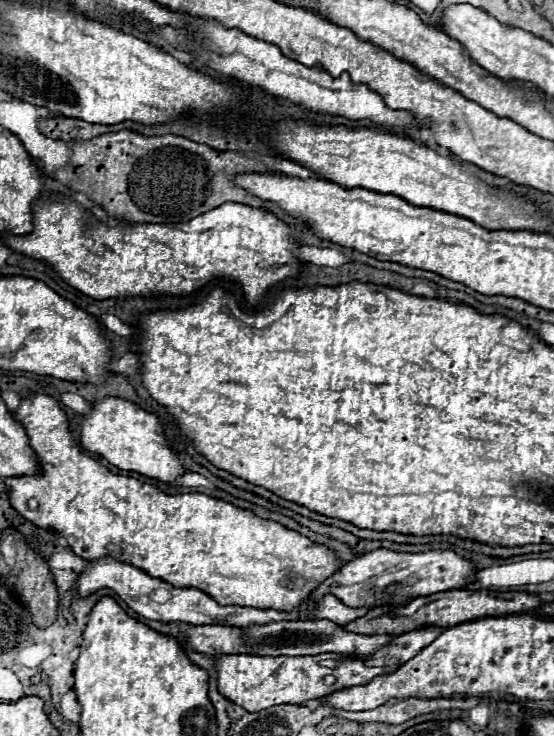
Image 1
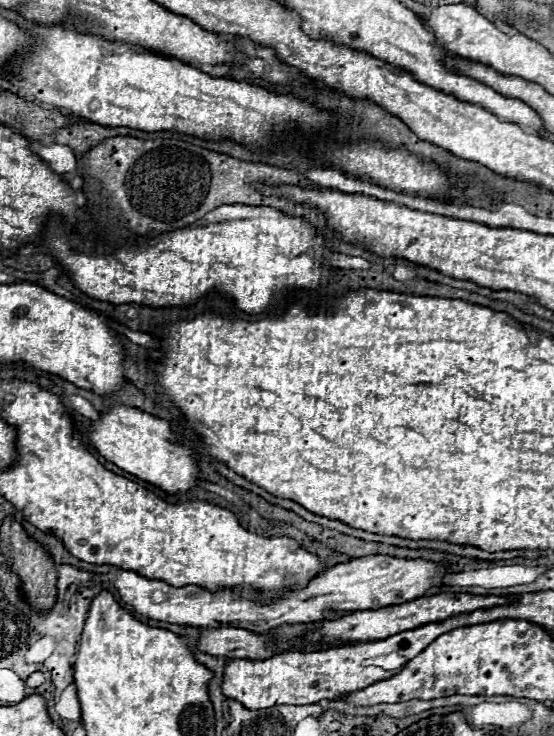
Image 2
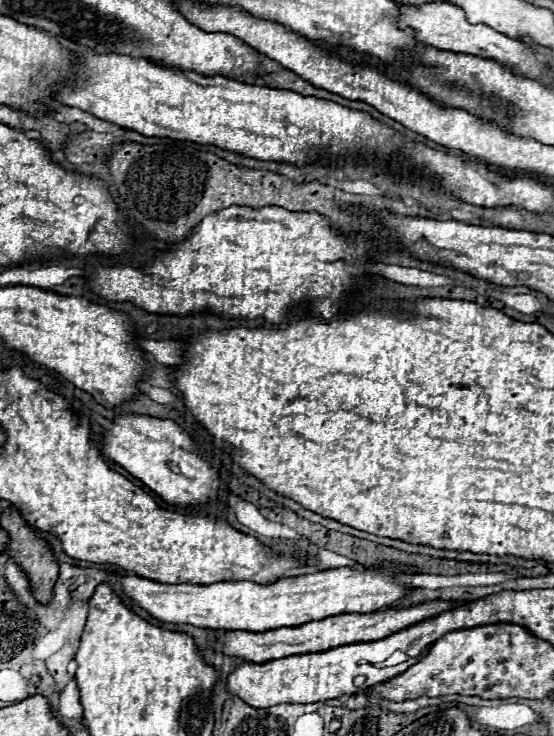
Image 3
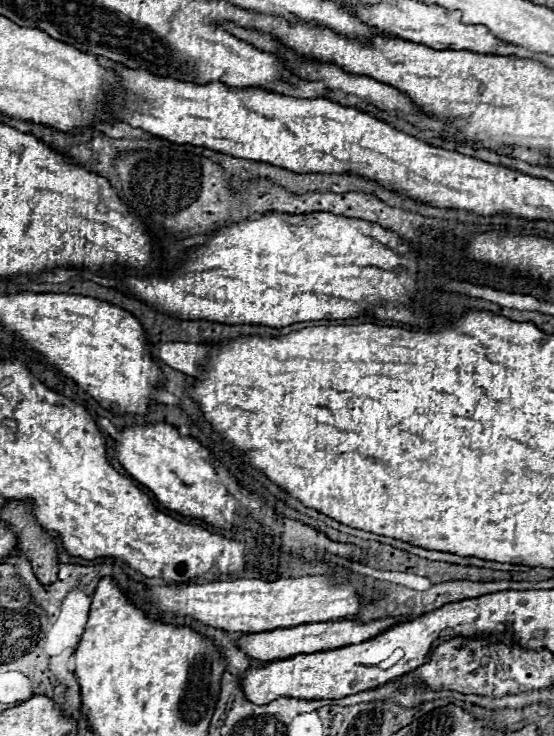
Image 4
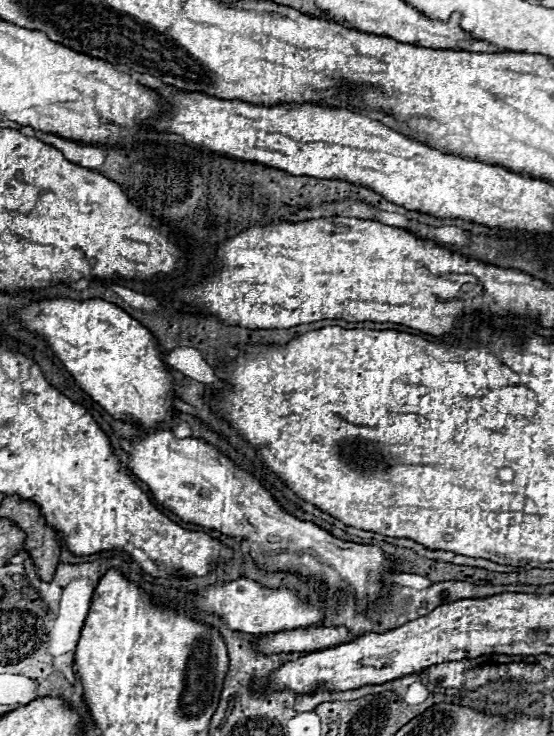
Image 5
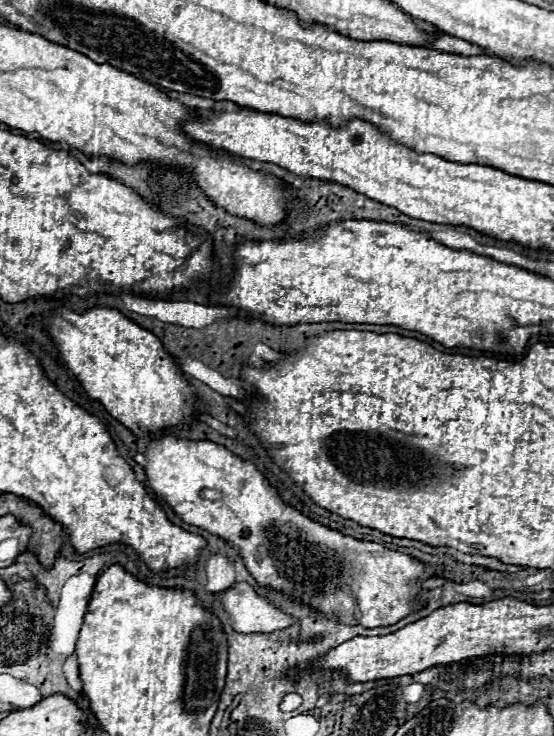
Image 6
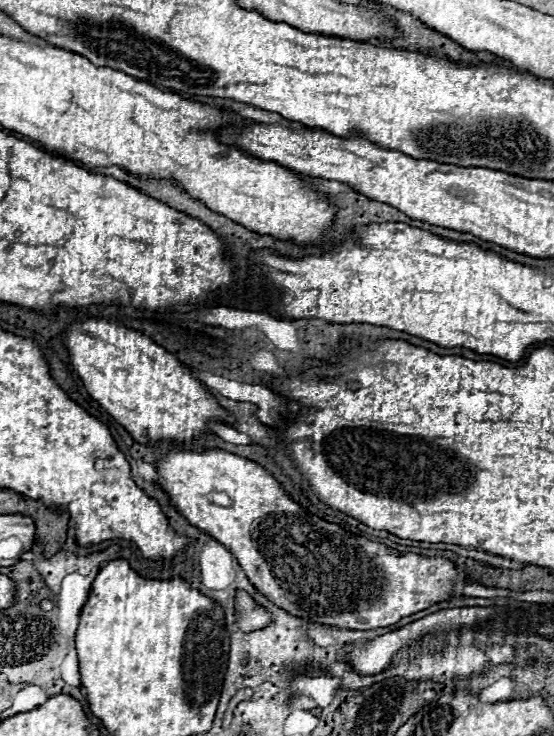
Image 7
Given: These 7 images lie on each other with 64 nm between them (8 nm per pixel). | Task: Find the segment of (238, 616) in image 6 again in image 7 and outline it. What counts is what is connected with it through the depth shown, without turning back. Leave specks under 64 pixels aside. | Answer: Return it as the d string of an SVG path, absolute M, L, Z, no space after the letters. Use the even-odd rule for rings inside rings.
M238 592L236 594L236 610L240 612L240 630L250 632L254 628L264 628L270 622L270 614L256 606L256 602L246 594L246 592Z

